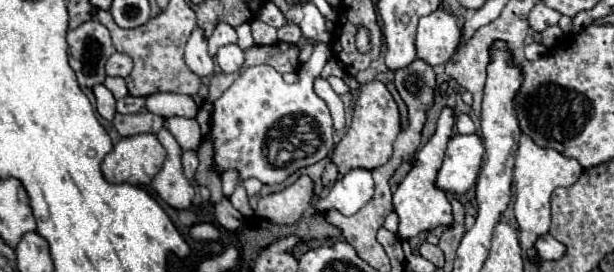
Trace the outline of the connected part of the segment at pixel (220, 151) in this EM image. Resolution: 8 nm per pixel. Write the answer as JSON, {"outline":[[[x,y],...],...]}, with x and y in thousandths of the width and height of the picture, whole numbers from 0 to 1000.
{"outline":[[[521,158],[511,173],[511,195],[502,232],[489,254],[489,290],[476,313],[469,313],[453,261],[446,261],[440,239],[417,239],[397,254],[397,268],[378,305],[371,335],[365,335],[349,371],[349,415],[345,415],[345,518],[349,518],[349,614],[352,629],[365,636],[368,621],[388,621],[394,658],[417,651],[427,673],[450,680],[459,673],[472,636],[511,607],[521,585],[528,585],[544,548],[544,460],[537,430],[534,386],[515,349],[511,298],[521,283],[531,224],[537,217],[541,180],[531,158]]]}

